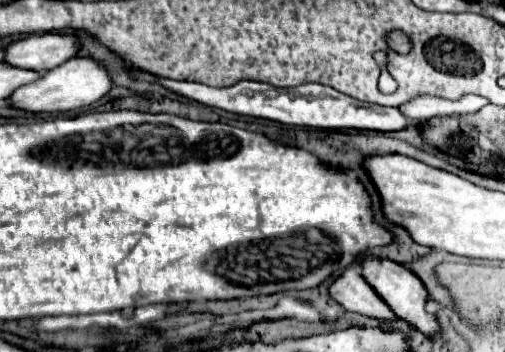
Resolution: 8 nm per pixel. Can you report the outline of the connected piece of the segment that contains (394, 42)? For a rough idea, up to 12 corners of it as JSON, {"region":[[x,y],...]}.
{"region":[[391,32],[387,44],[397,54],[411,50],[411,38],[403,32]]}

